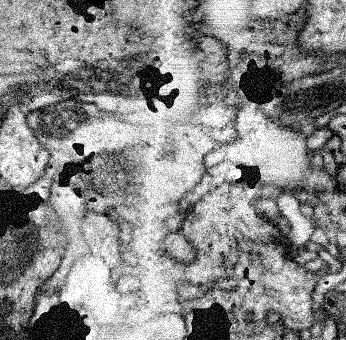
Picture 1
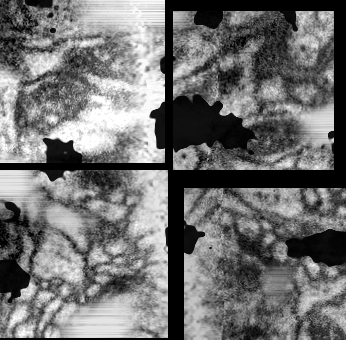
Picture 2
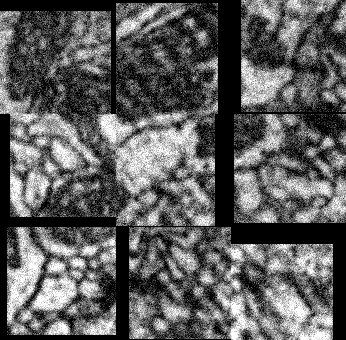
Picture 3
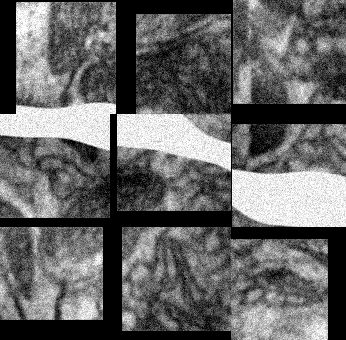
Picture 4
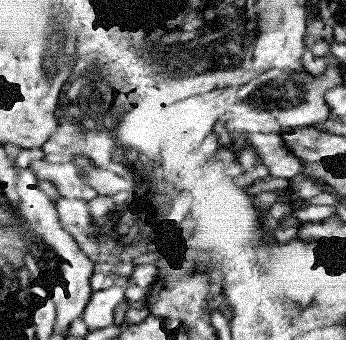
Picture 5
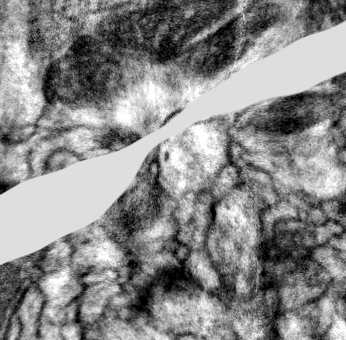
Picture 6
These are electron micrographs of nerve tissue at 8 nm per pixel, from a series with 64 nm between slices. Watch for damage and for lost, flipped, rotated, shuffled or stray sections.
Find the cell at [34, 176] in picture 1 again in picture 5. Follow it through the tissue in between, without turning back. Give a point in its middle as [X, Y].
[40, 53]

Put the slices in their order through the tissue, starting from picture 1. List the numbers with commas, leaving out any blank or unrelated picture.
1, 2, 6, 5, 3, 4

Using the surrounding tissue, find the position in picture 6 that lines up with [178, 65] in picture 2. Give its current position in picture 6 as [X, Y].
[201, 29]

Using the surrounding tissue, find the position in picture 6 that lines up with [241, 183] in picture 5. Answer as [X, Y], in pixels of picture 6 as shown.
[265, 218]

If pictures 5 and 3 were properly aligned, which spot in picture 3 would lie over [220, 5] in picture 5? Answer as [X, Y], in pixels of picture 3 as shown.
[189, 33]

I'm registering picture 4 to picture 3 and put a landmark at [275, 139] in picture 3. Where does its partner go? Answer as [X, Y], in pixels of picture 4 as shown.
[303, 133]

